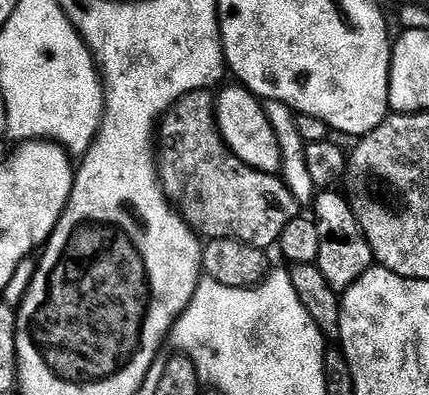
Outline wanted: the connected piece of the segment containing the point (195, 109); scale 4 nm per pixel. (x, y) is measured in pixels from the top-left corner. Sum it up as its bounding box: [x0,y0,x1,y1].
[156,90,282,248]

